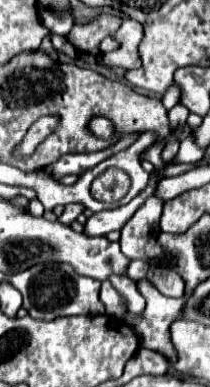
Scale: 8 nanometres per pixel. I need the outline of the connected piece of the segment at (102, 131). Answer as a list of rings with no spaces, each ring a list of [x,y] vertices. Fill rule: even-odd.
[[[95,117],[91,123],[89,123],[89,129],[97,135],[97,137],[103,137],[103,139],[109,139],[113,135],[113,123],[109,119],[99,119]]]

